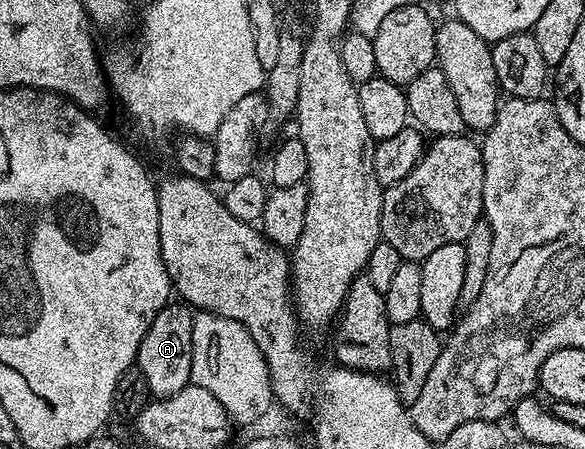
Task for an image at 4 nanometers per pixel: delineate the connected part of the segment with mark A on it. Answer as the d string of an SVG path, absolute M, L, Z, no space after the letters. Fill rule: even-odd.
M170 303L161 308L159 315L147 327L139 351L135 368L147 379L147 387L154 398L164 399L183 391L193 379L193 319L195 313L184 303ZM177 304L177 305L176 305Z

